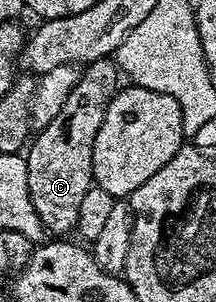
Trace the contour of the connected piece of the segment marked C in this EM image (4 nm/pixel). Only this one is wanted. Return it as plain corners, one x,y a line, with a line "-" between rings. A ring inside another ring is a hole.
110,57
89,62
79,72
78,81
60,107
56,119
52,119
50,125
37,130
36,136
29,142
28,152
25,154
28,191
32,207
42,220
43,230
50,232
51,229
54,232
51,234
69,234
66,232
69,229
71,232
78,224
80,202
92,188
94,180
92,147
96,143
100,123
104,123
108,103
112,103
112,99
118,94
118,77
120,78
119,66

